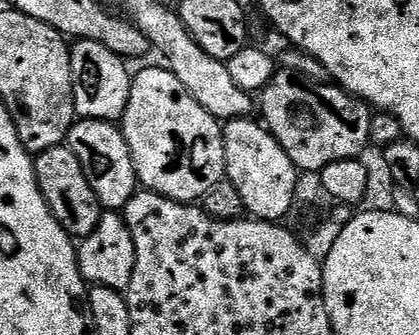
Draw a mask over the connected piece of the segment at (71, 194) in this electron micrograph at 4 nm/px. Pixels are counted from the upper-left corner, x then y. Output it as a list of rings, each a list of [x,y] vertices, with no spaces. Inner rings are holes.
[[[60,144],[37,154],[34,157],[34,174],[52,215],[71,238],[81,239],[96,231],[104,210],[96,199],[96,191],[92,191],[92,183],[88,183],[88,175],[84,175],[84,167],[80,167],[80,159],[76,159],[69,147]]]

